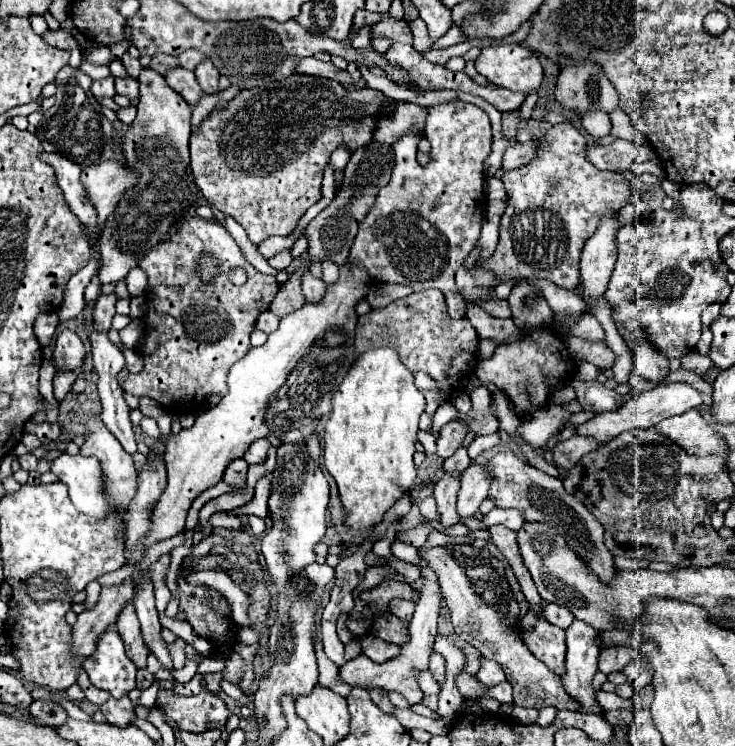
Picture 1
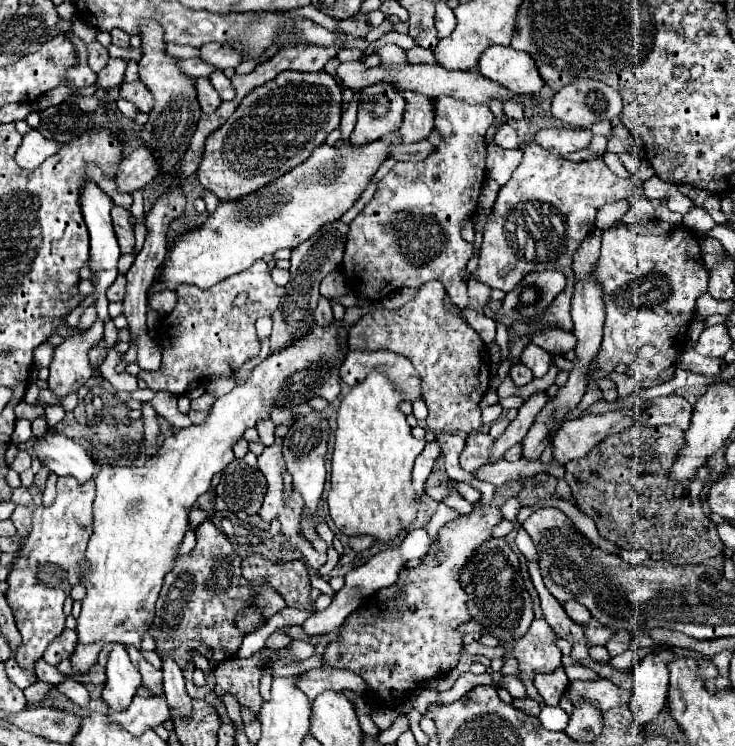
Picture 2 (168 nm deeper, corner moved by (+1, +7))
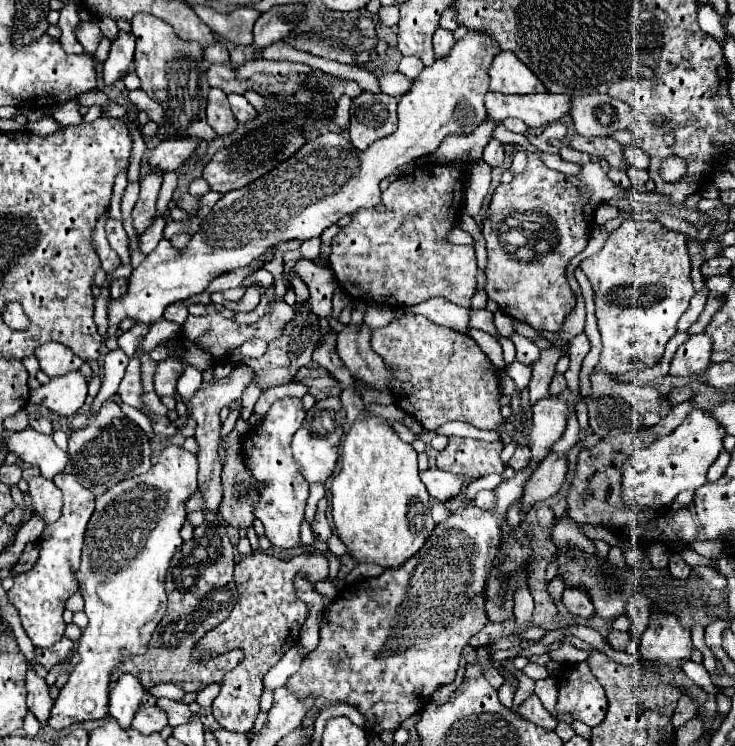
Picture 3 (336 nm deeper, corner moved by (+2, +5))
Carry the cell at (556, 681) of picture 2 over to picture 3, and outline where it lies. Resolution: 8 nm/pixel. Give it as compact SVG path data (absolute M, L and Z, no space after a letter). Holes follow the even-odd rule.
M526 664L522 672L532 680L544 680L548 676L548 670L544 666L538 666L538 664Z

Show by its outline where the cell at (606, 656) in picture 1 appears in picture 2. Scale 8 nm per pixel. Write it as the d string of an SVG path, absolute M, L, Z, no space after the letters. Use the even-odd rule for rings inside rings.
M619 630L619 632L607 642L605 648L607 648L609 656L613 658L613 656L623 654L629 646L631 646L631 632L627 632L627 630Z

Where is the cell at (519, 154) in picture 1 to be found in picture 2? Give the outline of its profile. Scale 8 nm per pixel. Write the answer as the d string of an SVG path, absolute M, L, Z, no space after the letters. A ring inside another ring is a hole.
M543 128L535 134L535 142L555 156L565 156L587 148L591 136L589 128Z

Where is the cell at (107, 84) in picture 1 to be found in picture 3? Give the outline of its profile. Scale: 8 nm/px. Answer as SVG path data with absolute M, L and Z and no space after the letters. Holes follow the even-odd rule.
M118 30L110 46L110 56L104 62L104 84L112 86L114 82L122 80L124 74L130 70L132 60L134 60L134 34Z

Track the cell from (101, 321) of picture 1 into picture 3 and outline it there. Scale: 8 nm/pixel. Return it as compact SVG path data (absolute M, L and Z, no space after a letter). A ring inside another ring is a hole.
M116 278L116 280L112 282L112 286L110 286L110 298L116 300L116 298L124 296L126 290L128 290L128 278Z

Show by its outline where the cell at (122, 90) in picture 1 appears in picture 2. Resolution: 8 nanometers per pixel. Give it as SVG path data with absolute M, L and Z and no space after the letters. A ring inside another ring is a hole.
M141 80L123 82L119 94L121 94L121 98L133 102L141 112L149 112L149 108L153 106L153 96L151 96L151 92L145 88L145 84Z

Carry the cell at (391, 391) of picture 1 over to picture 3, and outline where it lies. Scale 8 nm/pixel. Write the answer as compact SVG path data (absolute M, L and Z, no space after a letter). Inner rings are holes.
M368 414L360 416L346 434L342 444L342 468L332 480L332 516L338 538L346 544L350 558L358 564L374 562L384 568L398 568L408 558L412 558L436 528L430 514L430 494L418 476L416 452L410 444L402 442L394 430L390 430L388 420Z

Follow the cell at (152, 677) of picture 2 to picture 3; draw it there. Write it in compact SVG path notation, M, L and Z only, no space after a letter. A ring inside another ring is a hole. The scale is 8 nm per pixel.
M160 698L156 702L156 706L166 710L170 726L180 726L180 724L186 724L186 722L192 720L192 712L186 704L180 704L180 702L174 702L174 700L168 700L168 698Z

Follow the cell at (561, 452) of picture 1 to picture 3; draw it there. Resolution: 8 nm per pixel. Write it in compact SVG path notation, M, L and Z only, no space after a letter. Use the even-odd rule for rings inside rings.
M428 468L428 470L420 472L420 478L422 478L424 486L428 488L430 496L436 498L438 502L446 502L448 498L454 498L456 494L460 494L460 488L464 482L460 476L442 472L440 468Z

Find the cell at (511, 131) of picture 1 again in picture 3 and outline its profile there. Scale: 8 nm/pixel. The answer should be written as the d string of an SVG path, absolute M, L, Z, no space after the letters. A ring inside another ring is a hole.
M490 140L490 144L484 148L484 156L482 158L492 168L502 166L502 162L504 162L504 148L502 148L502 144L498 140Z

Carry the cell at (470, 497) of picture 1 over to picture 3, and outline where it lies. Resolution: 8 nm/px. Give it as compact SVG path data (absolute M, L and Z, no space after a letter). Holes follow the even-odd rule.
M552 344L548 350L542 350L540 360L536 360L532 364L532 380L528 386L528 402L530 404L526 404L526 410L530 410L530 406L536 400L548 396L548 386L550 386L550 380L554 376L554 366L560 360L560 356L562 356L562 348Z

